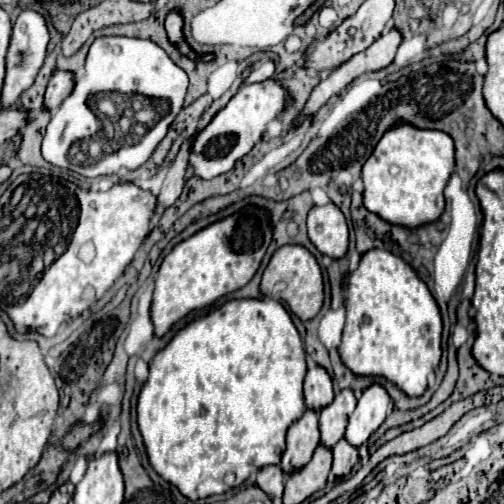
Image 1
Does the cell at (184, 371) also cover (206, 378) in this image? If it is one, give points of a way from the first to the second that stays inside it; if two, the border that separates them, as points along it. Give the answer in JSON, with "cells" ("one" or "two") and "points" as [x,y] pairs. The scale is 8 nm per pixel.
{"cells":"one","points":[[193,366]]}

